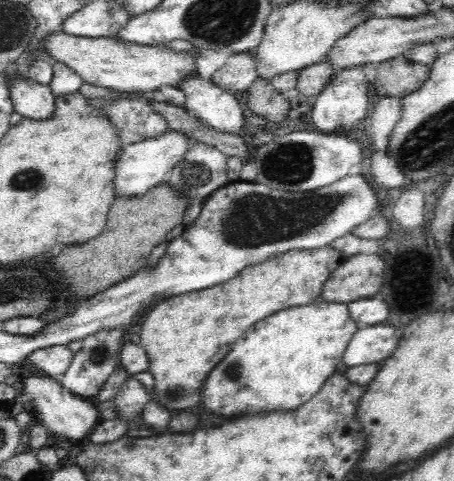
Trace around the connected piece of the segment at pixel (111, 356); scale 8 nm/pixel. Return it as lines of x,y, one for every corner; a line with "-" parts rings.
103,329
101,332
96,332
84,338
82,350
74,354
67,371
59,378
63,387
77,397
97,403
98,393
110,378
113,370
118,367
122,336
121,329

